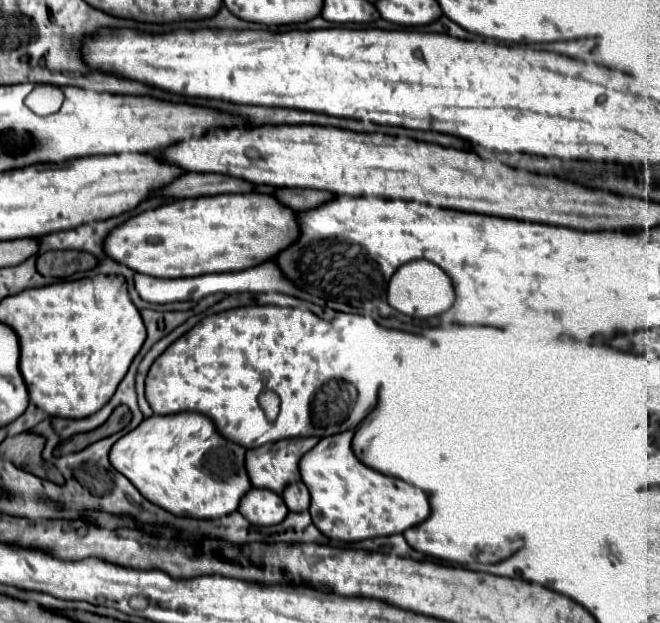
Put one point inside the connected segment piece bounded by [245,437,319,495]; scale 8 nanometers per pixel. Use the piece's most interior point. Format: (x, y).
(273, 466)

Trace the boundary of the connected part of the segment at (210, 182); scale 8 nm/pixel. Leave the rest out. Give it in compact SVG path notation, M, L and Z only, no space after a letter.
M185 173L171 185L167 185L159 195L171 197L205 197L219 193L251 193L253 183L247 183L237 177L227 177L219 173Z

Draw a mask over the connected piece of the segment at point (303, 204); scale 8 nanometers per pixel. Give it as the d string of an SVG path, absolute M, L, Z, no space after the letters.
M279 189L277 199L283 205L289 205L293 211L309 211L335 199L335 193L323 193L315 189Z

